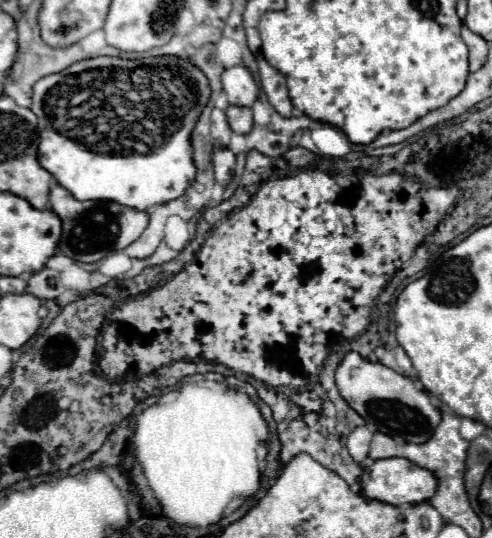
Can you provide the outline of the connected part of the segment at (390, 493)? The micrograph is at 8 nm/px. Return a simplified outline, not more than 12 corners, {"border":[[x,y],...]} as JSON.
{"border":[[404,458],[376,460],[358,484],[366,500],[424,502],[436,478]]}

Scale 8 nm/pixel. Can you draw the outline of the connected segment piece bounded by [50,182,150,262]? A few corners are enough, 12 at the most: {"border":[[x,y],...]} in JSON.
{"border":[[58,182],[60,252],[98,262],[140,238],[148,212],[80,202]]}

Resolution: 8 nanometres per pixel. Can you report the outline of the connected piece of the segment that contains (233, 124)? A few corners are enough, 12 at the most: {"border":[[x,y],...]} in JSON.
{"border":[[228,106],[226,118],[236,134],[254,126],[250,108]]}

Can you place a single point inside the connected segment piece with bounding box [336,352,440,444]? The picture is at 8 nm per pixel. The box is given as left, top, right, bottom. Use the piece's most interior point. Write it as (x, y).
(389, 402)

